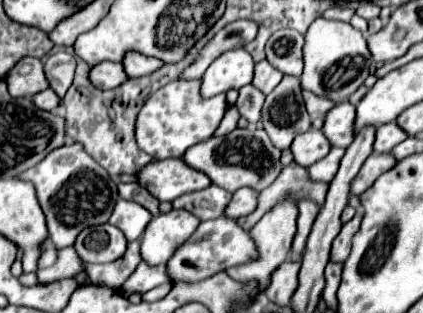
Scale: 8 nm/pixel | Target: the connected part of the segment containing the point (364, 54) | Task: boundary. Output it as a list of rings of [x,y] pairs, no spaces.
[[[318,17],[304,35],[304,71],[300,85],[318,97],[342,103],[366,81],[370,75],[370,65],[372,55],[366,47],[364,35],[358,29],[354,29],[350,23]]]

